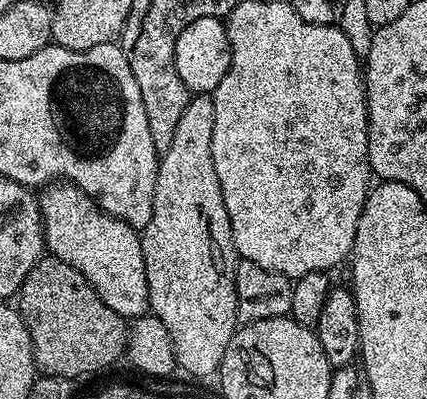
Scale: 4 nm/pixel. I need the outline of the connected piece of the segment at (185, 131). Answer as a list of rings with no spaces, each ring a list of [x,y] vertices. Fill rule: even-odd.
[[[189,96],[186,111],[174,130],[174,143],[158,161],[158,184],[154,215],[140,233],[142,259],[146,263],[148,304],[151,312],[170,331],[176,363],[181,370],[196,377],[208,377],[219,370],[222,355],[238,328],[236,320],[236,263],[238,254],[230,231],[230,219],[226,215],[226,203],[222,199],[222,187],[218,183],[218,171],[214,171],[212,140],[214,139],[214,103],[211,96]]]

